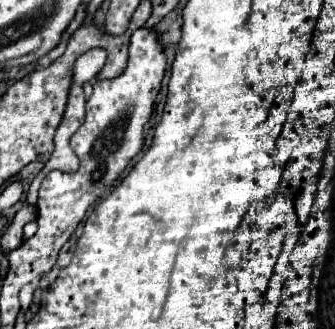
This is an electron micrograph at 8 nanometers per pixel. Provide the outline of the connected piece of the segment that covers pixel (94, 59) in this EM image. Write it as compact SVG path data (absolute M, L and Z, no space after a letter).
M101 48L85 52L85 54L75 62L73 82L75 82L75 84L85 84L85 82L89 82L91 78L97 76L97 72L103 68L103 64L105 64L105 52L103 52Z

